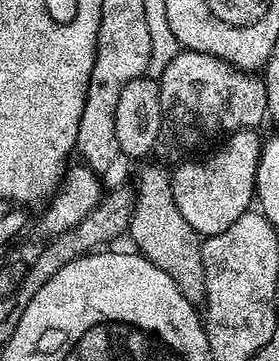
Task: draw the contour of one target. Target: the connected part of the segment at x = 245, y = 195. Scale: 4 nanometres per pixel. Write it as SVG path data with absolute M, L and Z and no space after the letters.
M255 129L236 130L219 143L221 146L205 162L185 160L171 171L174 204L178 204L178 212L186 216L186 224L190 224L197 234L207 236L226 232L226 228L253 205L262 145L262 138L256 133Z

